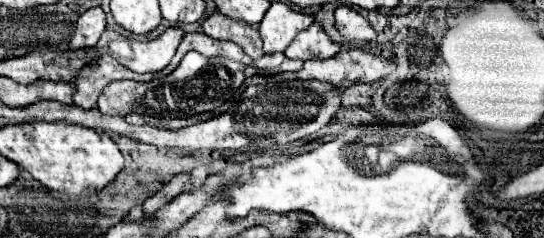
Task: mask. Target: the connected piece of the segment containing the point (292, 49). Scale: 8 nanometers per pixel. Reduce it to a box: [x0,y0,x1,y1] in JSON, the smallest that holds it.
[285,23,339,61]

